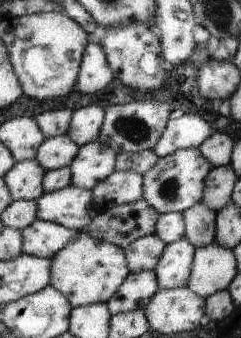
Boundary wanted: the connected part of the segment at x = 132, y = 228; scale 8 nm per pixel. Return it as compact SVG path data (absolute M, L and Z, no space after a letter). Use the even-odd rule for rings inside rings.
M145 199L104 209L87 231L95 238L123 249L135 241L156 234L157 211Z

